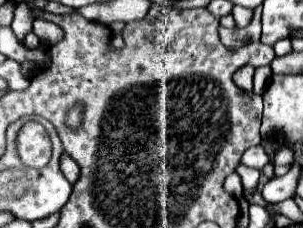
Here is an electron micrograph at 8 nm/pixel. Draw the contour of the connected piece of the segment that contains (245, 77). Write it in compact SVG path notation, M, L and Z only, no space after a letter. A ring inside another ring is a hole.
M243 66L239 68L233 74L233 82L241 90L245 90L245 92L251 92L253 90L253 76L254 76L255 68L253 66Z

